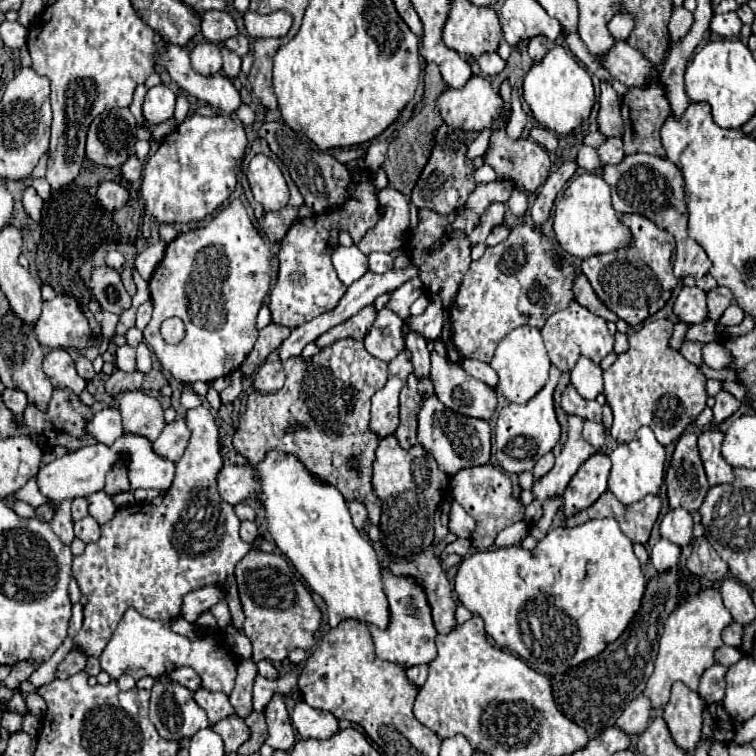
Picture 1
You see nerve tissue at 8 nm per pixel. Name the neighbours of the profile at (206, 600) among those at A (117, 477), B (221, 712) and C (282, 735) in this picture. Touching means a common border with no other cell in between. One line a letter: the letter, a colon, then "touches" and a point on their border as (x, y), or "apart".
A: apart
B: apart
C: apart

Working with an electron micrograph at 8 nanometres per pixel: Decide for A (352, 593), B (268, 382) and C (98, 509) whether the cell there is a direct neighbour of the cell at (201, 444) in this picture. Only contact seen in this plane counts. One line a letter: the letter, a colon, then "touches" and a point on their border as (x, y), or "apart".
A: touches (217, 488)
B: apart
C: touches (111, 518)

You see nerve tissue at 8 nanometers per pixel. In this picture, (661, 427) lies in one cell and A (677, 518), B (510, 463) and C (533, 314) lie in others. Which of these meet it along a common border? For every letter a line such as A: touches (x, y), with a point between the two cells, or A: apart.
A: apart
B: apart
C: apart

